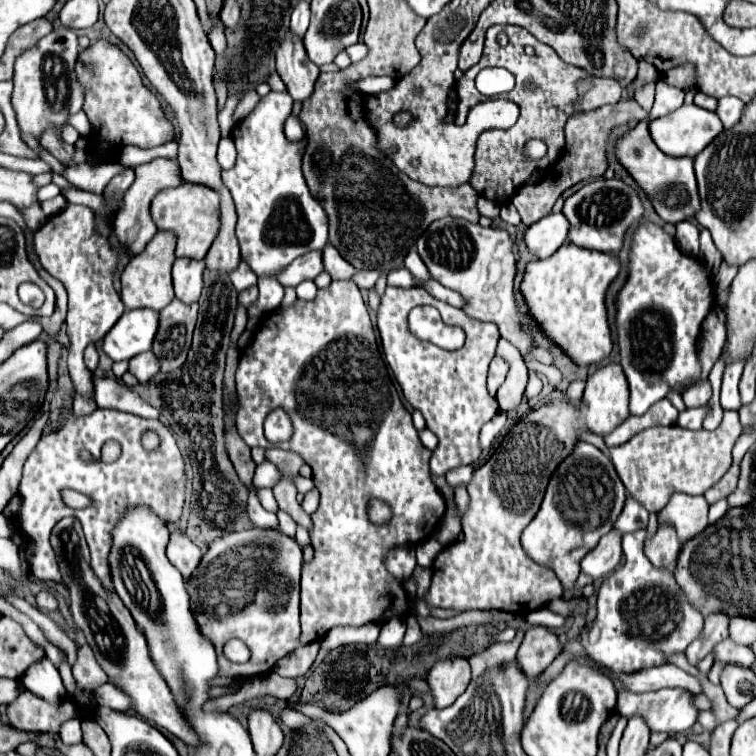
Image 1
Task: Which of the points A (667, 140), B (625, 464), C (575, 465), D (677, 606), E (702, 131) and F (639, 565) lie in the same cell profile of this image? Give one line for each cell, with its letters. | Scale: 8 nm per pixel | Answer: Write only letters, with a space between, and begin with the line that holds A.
A E
B
C
D F

